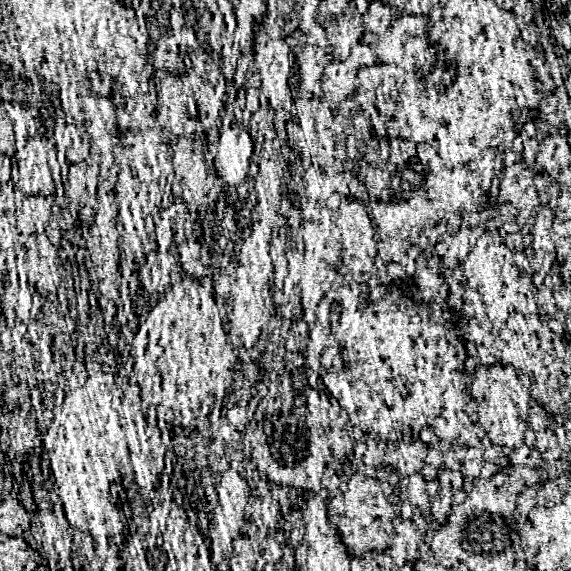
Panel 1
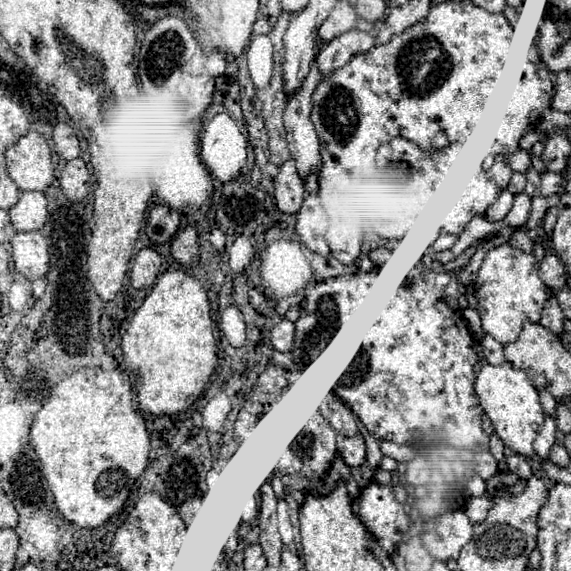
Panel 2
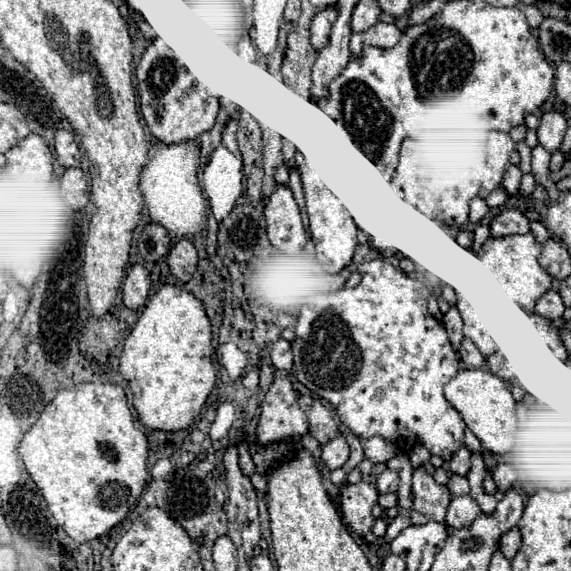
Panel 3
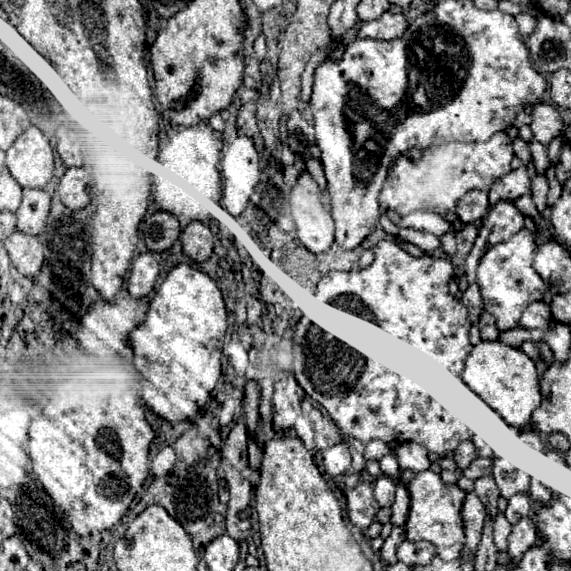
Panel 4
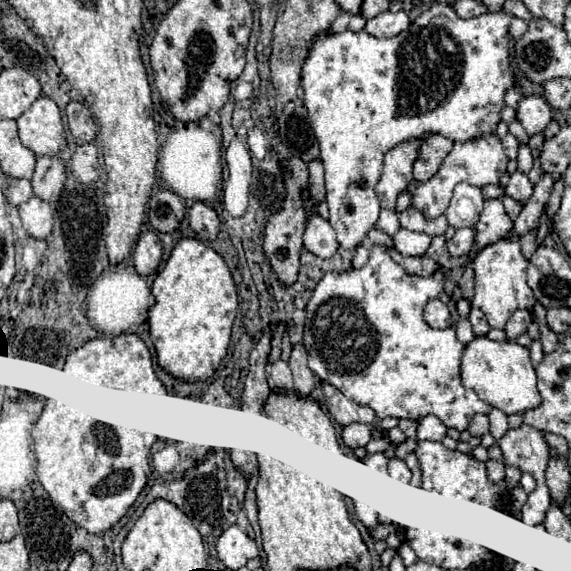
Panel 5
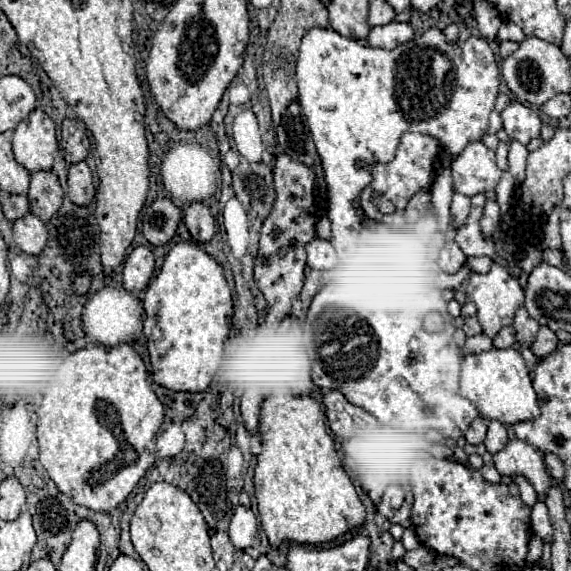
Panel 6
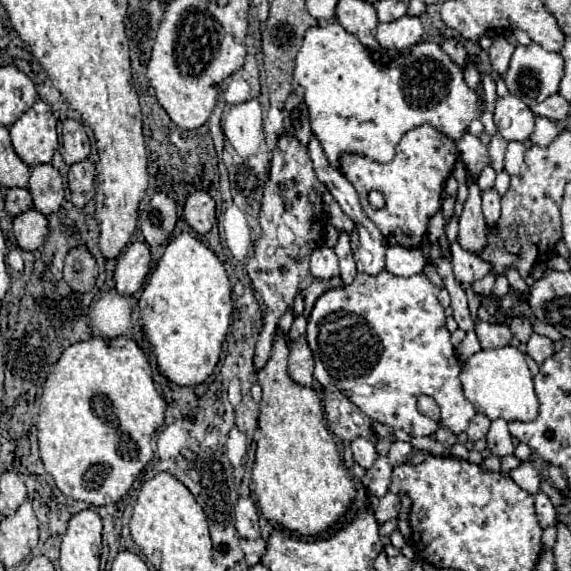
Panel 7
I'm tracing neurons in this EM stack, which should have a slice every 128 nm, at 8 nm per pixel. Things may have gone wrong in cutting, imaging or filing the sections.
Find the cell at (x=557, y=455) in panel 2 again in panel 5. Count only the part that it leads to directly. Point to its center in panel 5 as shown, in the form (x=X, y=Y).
(x=558, y=477)

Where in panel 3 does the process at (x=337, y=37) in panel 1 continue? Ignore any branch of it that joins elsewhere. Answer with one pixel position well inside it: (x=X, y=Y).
(x=367, y=13)

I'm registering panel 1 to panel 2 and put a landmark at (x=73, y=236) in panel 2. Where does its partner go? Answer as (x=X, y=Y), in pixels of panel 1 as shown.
(x=77, y=238)

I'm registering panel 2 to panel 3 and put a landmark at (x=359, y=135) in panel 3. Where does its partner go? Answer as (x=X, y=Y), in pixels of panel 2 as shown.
(x=335, y=142)

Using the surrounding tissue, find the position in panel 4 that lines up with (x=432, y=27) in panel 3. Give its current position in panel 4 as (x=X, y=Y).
(x=433, y=23)

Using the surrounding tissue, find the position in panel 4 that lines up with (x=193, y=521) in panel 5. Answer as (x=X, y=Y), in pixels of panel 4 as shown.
(x=186, y=524)

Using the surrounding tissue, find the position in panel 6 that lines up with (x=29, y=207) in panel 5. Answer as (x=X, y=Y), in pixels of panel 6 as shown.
(x=22, y=229)

